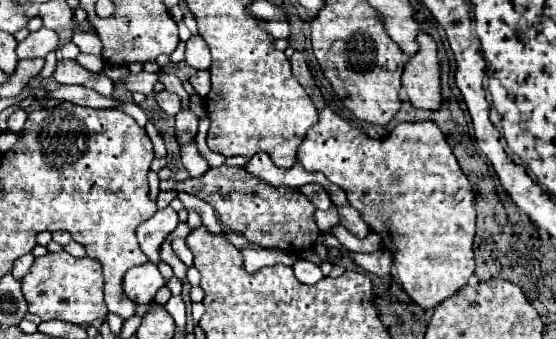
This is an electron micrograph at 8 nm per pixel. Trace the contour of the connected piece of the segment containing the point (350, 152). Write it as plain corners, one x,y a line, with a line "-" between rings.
324,107
318,115
318,123
314,127
310,127
310,131
306,133
306,139
300,143
298,147
298,153
296,153
296,159
298,163
306,169
306,171
312,171
312,173
324,173
328,181
332,181
334,185
342,187
348,195
348,201
354,209
358,209
362,213
362,219
372,227
372,231
376,231
382,241
384,241
384,247
390,249
394,253
394,279
396,283
408,293
408,297
418,303
420,307
424,309
434,309
438,303
442,303
444,299
452,297
458,289
462,289
468,279
474,275
474,233
476,233
476,209
474,209
474,191
472,191
472,185
468,181
468,177
462,173
450,145
446,143
446,137
444,133
438,129
436,123
432,121
422,121
422,123
398,123
396,129
382,141
376,141
368,135
364,135
360,129
354,127
351,122
340,115
330,111
328,107

